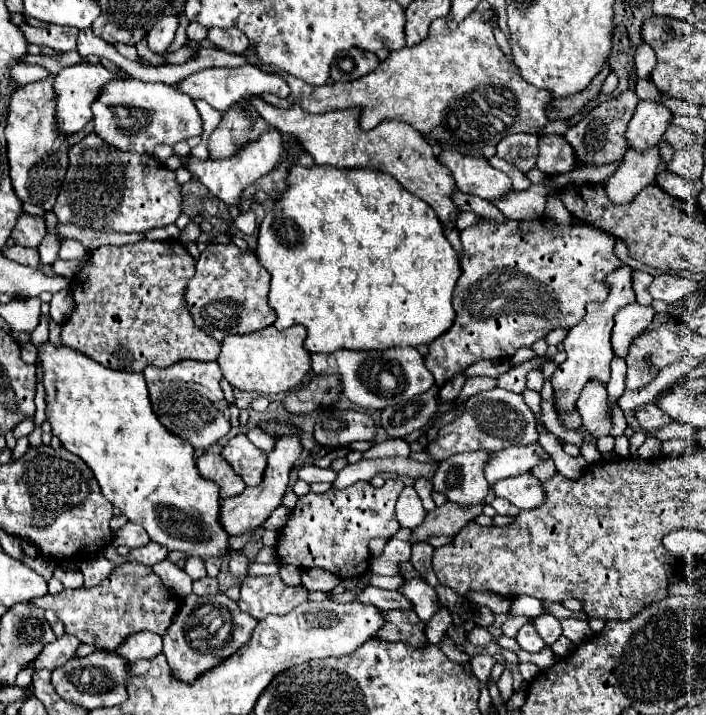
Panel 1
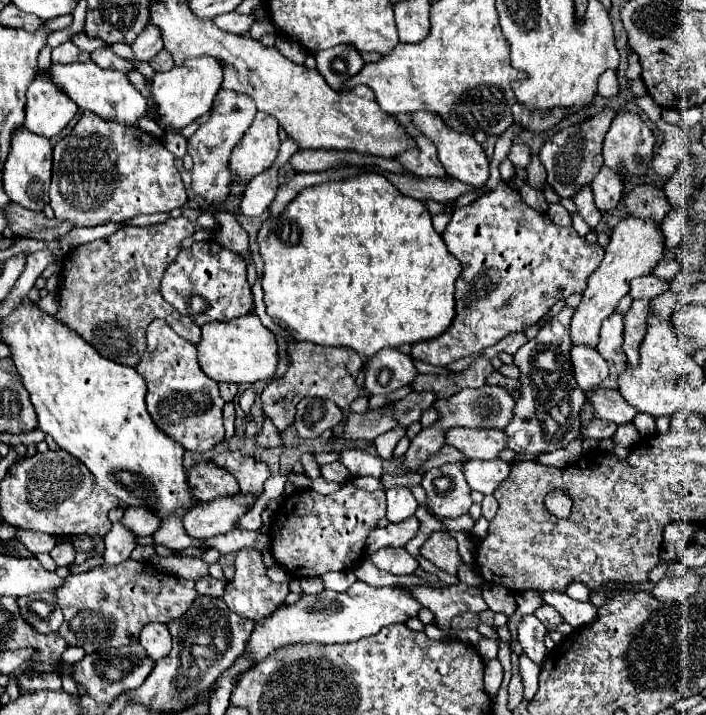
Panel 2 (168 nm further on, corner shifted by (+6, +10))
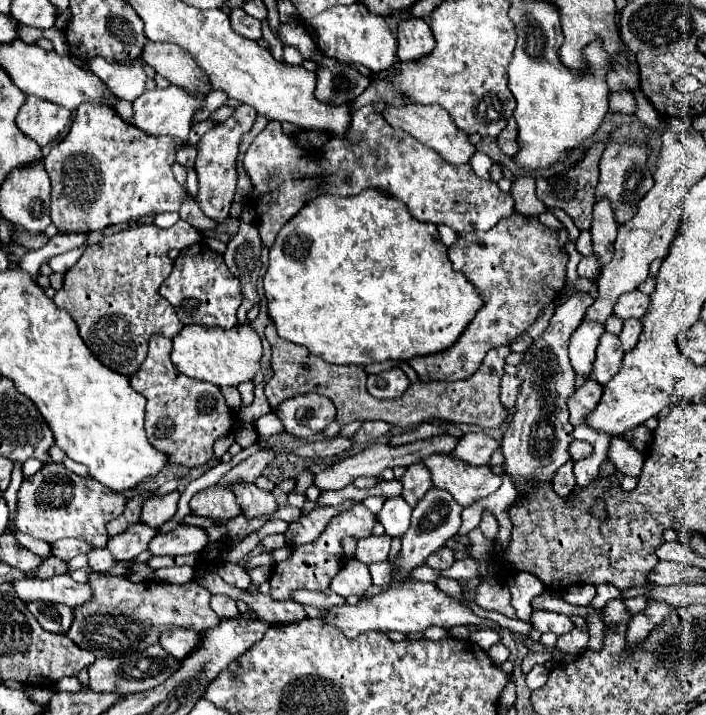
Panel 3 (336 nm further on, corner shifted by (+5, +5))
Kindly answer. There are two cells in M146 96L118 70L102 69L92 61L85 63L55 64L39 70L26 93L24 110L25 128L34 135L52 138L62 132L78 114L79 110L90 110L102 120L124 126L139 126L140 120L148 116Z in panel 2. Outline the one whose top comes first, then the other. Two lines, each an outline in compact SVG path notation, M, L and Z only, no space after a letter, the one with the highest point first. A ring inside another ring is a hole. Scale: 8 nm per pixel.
M92 61L68 64L50 63L47 69L39 70L39 73L49 73L52 82L57 84L57 87L61 87L61 91L66 92L66 96L74 100L79 109L90 110L102 120L138 127L140 120L148 116L146 96L129 82L126 73L102 69Z
M39 73L26 93L24 125L34 135L52 138L64 130L79 110L74 100L52 82L49 73Z

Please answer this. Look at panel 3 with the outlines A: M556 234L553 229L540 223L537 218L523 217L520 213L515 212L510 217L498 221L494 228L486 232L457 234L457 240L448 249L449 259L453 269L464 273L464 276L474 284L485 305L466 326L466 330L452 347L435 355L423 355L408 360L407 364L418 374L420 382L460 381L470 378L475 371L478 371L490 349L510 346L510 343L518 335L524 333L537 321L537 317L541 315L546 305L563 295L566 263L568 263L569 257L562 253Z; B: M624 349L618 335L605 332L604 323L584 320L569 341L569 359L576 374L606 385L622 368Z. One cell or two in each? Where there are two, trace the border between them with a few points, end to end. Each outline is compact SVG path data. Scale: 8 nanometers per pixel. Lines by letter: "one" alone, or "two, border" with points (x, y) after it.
A: one
B: two, border (605, 332), (595, 348), (595, 356), (588, 376)

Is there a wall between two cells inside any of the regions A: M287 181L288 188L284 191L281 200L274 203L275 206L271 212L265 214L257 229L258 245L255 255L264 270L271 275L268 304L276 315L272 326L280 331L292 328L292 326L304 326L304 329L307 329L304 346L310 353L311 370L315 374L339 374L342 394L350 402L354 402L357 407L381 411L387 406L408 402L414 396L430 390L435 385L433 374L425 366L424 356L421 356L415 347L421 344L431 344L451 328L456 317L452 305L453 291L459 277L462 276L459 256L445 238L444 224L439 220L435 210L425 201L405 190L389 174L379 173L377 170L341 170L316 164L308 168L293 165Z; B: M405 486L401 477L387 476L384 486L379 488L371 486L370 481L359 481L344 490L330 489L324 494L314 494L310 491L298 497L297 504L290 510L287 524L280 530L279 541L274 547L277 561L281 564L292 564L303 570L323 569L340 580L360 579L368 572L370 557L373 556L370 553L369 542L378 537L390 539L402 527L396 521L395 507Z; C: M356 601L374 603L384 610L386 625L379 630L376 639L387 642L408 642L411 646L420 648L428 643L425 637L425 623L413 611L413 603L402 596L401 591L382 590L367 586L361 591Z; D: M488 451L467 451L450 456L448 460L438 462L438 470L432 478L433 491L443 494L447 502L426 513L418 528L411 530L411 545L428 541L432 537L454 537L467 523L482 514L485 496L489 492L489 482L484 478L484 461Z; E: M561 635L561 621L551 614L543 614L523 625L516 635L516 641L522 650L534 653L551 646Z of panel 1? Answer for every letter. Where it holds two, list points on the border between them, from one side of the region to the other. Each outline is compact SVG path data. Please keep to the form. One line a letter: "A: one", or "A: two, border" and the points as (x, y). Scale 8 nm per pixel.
A: two, border (414, 348), (340, 348), (329, 353), (310, 354)
B: one
C: two, border (412, 609), (396, 608), (384, 611)
D: two, border (447, 501), (464, 508), (482, 503)
E: two, border (532, 621), (536, 632), (548, 645)

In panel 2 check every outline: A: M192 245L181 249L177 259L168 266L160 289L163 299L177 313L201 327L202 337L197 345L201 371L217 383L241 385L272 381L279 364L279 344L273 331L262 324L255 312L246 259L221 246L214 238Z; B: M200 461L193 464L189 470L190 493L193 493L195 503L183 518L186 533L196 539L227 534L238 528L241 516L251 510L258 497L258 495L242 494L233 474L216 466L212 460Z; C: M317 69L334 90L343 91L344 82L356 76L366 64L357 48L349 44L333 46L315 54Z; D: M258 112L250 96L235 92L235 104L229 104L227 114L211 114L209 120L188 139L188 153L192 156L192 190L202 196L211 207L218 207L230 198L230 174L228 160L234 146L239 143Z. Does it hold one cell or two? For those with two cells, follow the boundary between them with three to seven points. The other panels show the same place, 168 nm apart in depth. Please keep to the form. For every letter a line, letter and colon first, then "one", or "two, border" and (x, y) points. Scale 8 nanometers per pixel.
A: two, border (254, 311), (226, 321), (209, 321), (201, 327)
B: two, border (239, 491), (235, 494), (221, 495), (218, 498), (207, 501), (195, 501)
C: one
D: one

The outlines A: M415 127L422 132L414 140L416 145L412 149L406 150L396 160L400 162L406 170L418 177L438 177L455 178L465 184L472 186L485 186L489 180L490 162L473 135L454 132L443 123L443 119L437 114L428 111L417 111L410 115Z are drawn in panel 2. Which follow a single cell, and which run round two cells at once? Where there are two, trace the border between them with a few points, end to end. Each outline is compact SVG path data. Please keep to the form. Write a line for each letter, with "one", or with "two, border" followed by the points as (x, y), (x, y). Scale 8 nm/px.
A: two, border (422, 135), (426, 135), (432, 141), (438, 160), (448, 175)

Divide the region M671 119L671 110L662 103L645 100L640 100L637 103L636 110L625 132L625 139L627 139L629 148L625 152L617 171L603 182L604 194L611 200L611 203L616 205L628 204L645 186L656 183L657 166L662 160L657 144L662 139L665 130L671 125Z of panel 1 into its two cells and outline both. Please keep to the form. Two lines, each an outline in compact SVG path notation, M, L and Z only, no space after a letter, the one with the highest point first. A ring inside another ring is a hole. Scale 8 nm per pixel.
M640 100L625 132L629 148L637 153L654 149L671 125L671 119L672 112L664 104Z
M658 146L646 153L627 149L617 171L603 182L604 194L611 203L628 204L645 186L656 183L657 166L662 160L659 153Z

